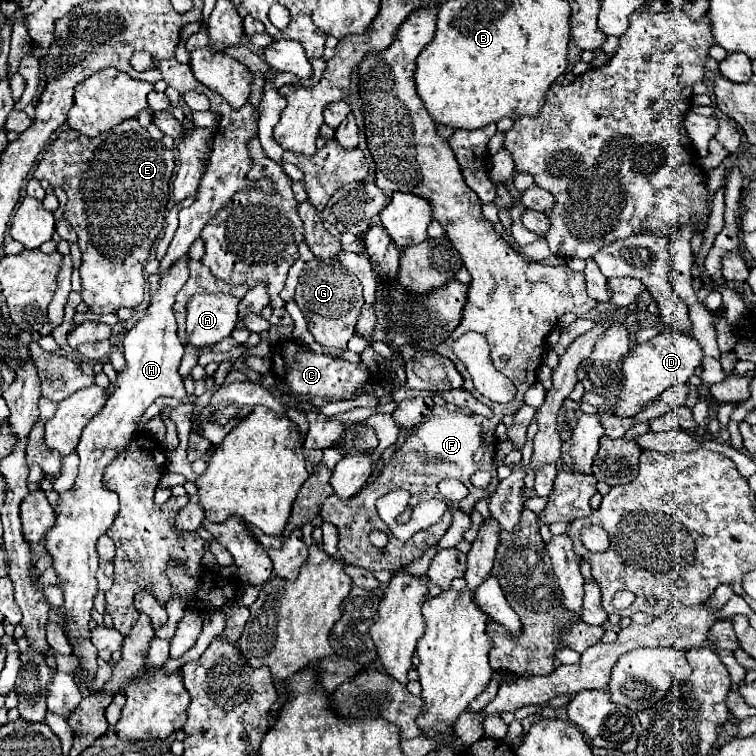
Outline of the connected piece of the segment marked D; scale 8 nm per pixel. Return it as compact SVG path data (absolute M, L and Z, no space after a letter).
M661 332L647 344L635 346L633 352L629 352L623 358L621 370L625 382L611 414L617 418L633 418L635 414L639 414L639 410L643 410L645 404L655 400L669 386L685 384L689 376L695 372L695 368L701 366L701 360L703 360L703 352L699 342L691 336L677 336L673 332Z

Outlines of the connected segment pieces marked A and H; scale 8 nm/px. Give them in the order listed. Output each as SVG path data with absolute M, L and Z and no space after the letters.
M197 294L187 304L187 340L193 348L221 342L239 320L239 298L231 294Z
M183 256L185 260L177 260L161 278L159 288L151 296L151 302L145 310L145 316L127 332L123 338L123 352L125 352L125 368L117 374L115 380L115 392L103 406L103 410L93 416L83 428L77 452L79 452L79 474L75 478L75 484L59 494L59 502L55 506L55 526L47 530L45 536L45 550L53 560L53 568L57 572L57 586L63 590L63 606L59 608L65 612L65 634L73 646L73 656L79 658L79 666L71 672L75 678L75 684L81 690L87 690L89 694L95 694L97 690L91 688L93 674L95 674L95 660L97 652L95 646L89 640L89 628L87 622L91 618L93 608L93 596L97 594L97 552L95 544L99 536L105 534L105 530L111 526L119 502L117 494L109 492L103 486L103 468L123 450L127 448L131 436L137 430L137 422L141 420L143 412L153 404L159 396L175 398L183 404L193 402L195 398L189 396L183 388L183 378L179 374L179 364L183 358L183 344L177 338L177 324L173 316L173 302L175 294L183 288L187 282L187 260L189 256Z

